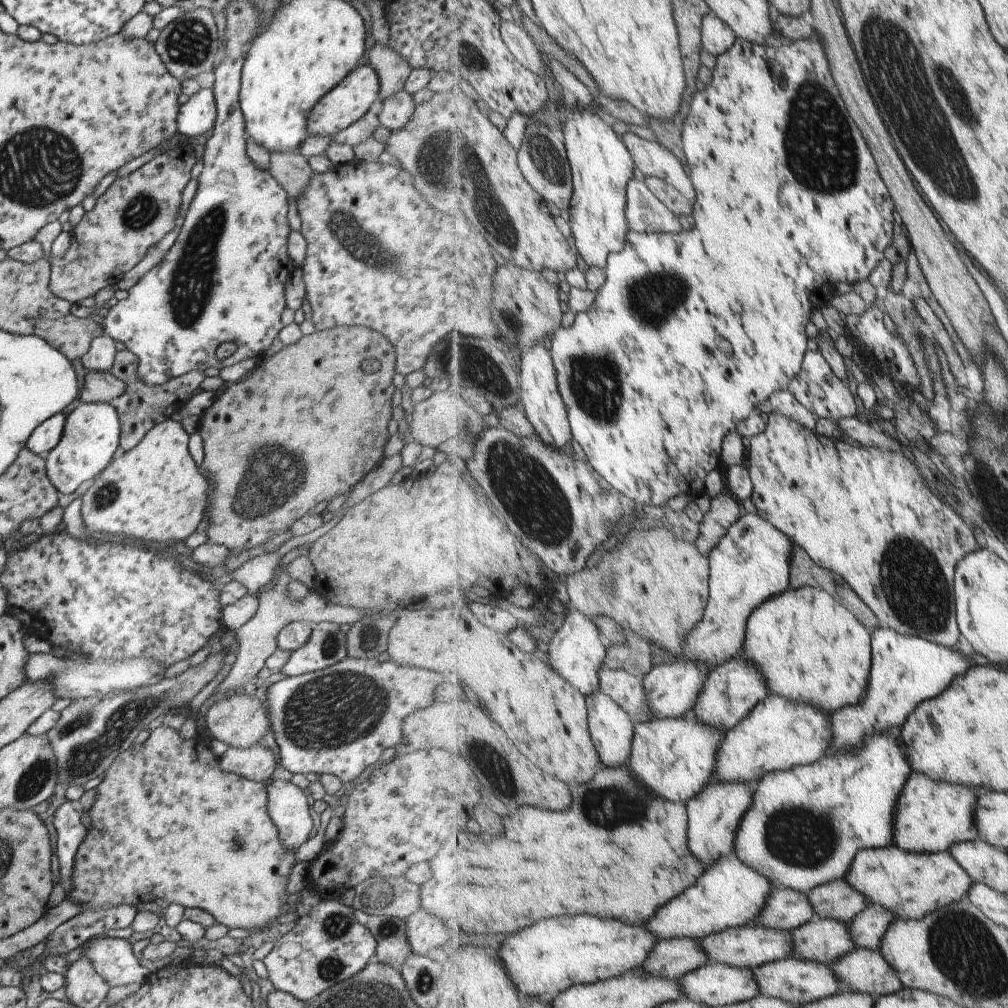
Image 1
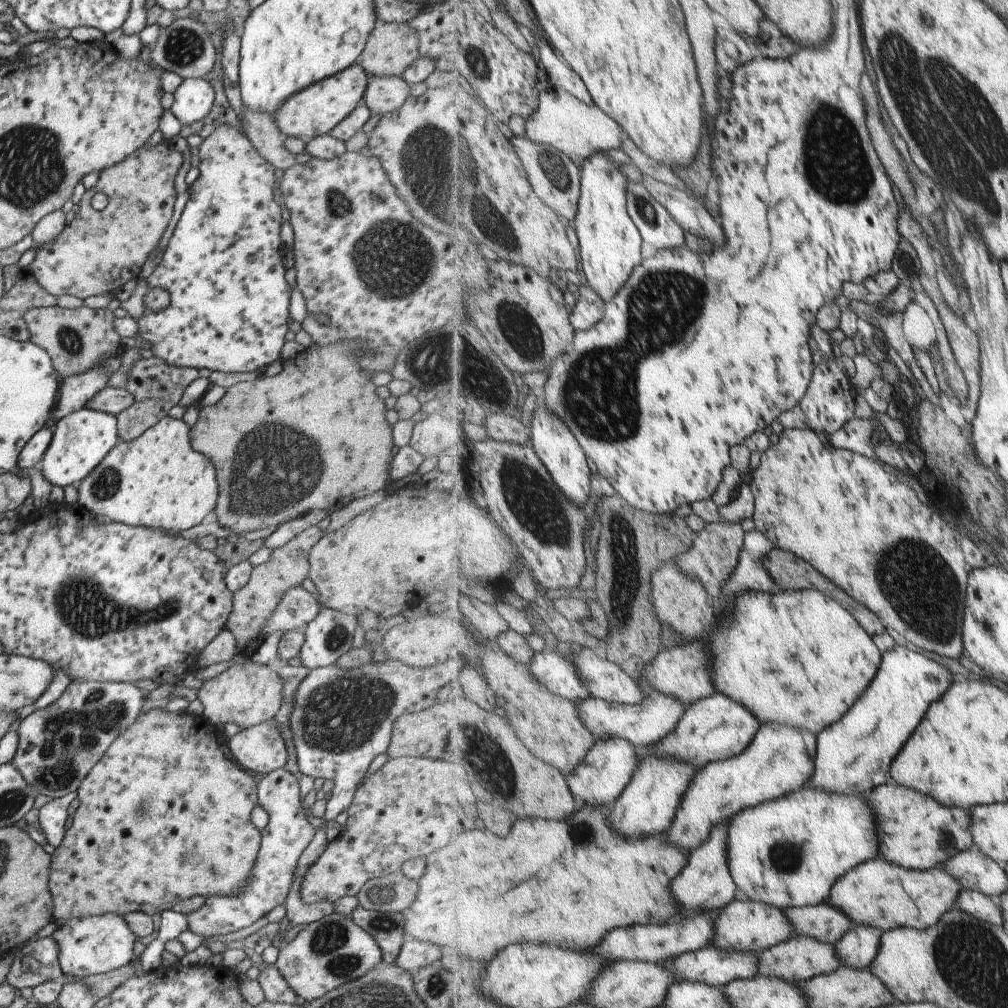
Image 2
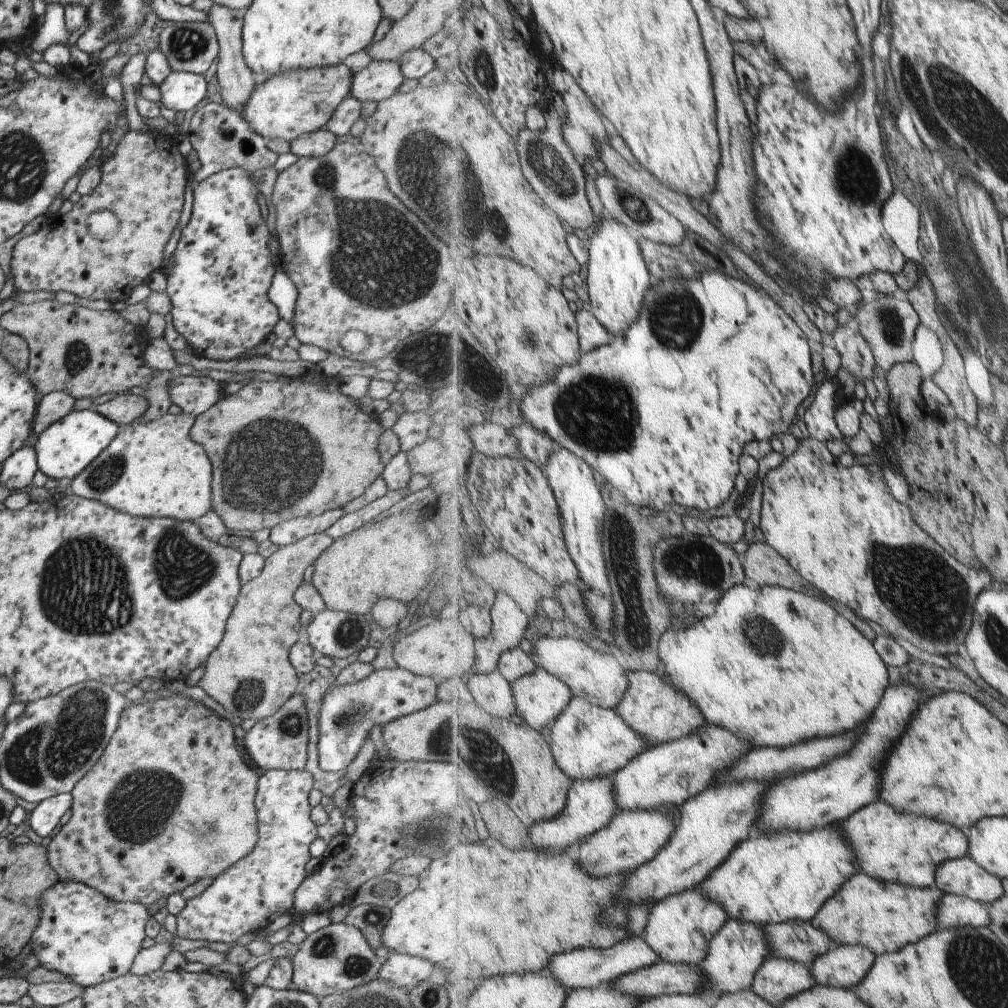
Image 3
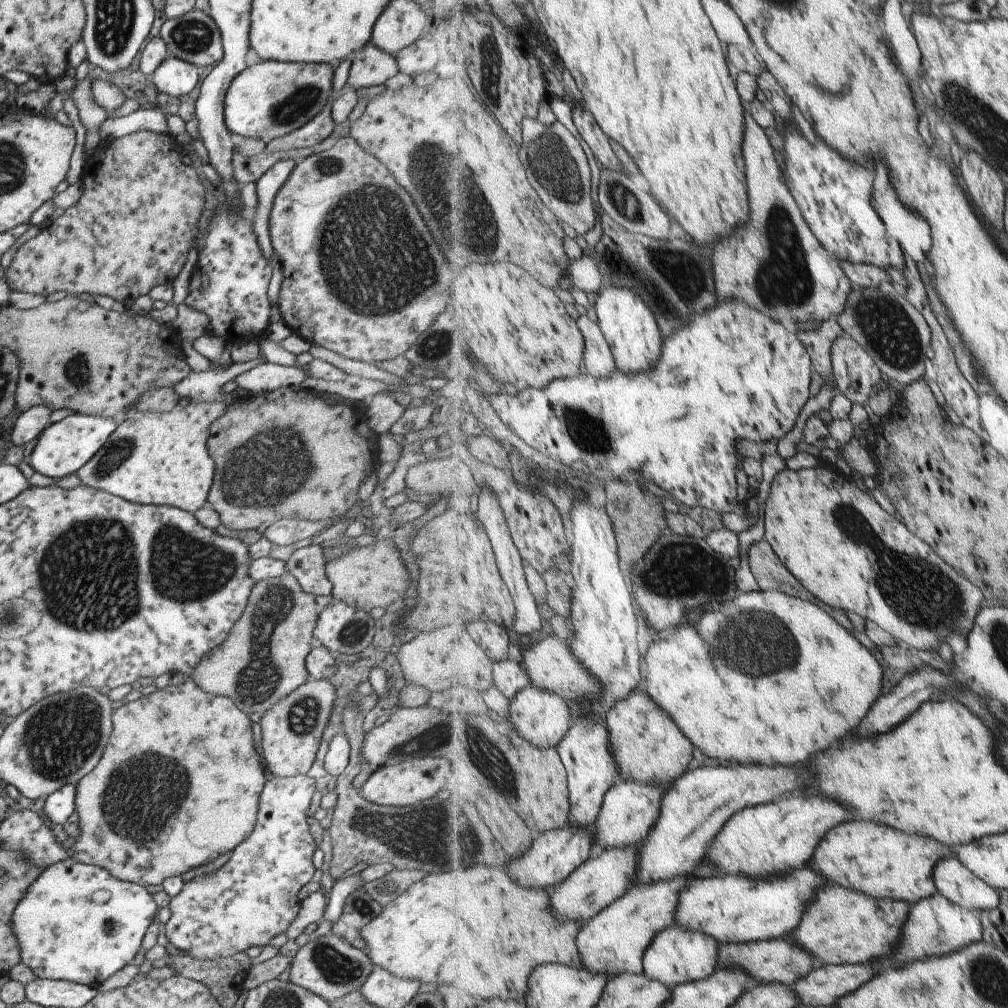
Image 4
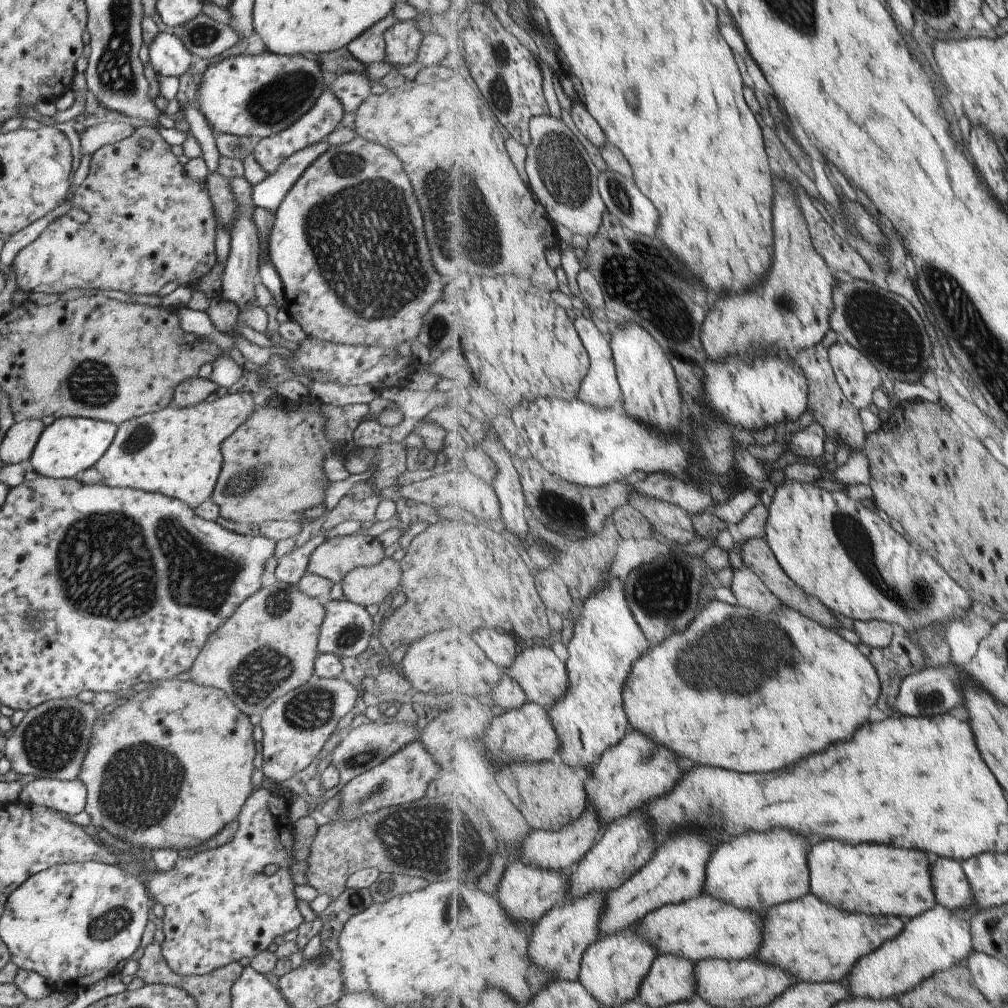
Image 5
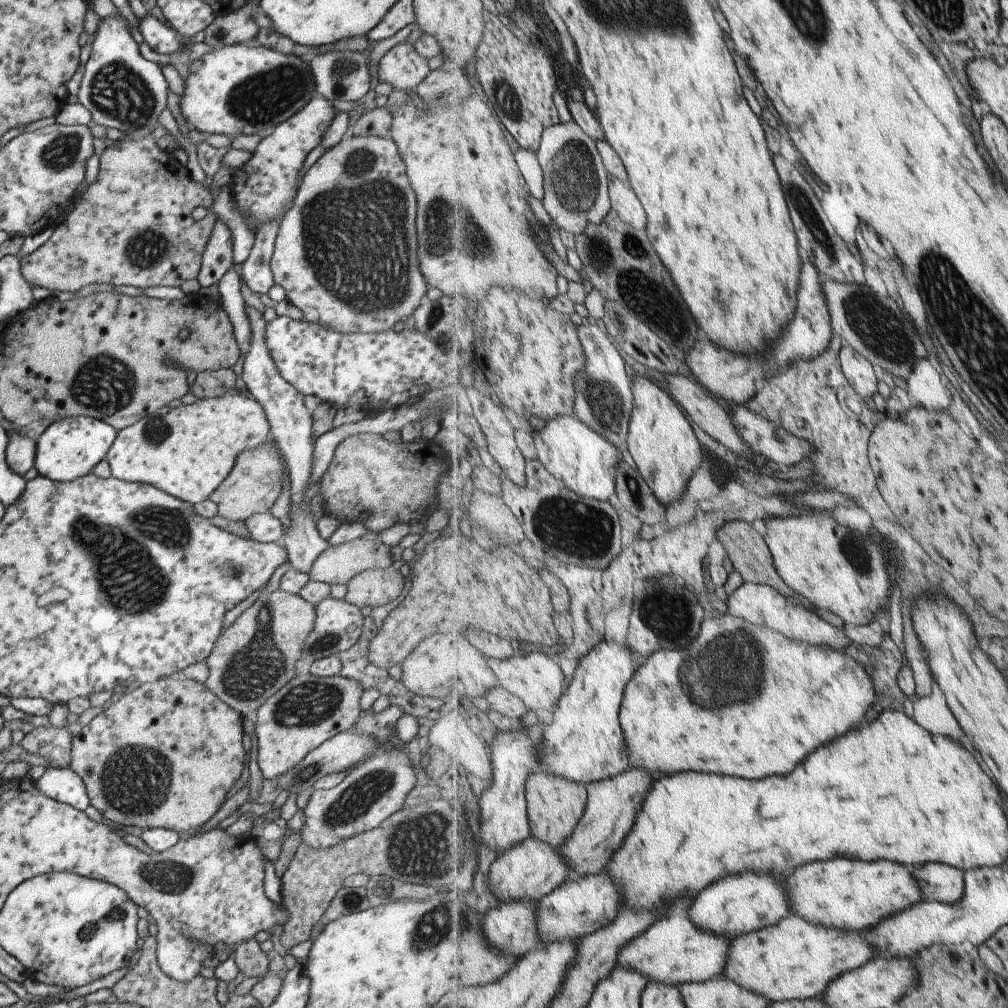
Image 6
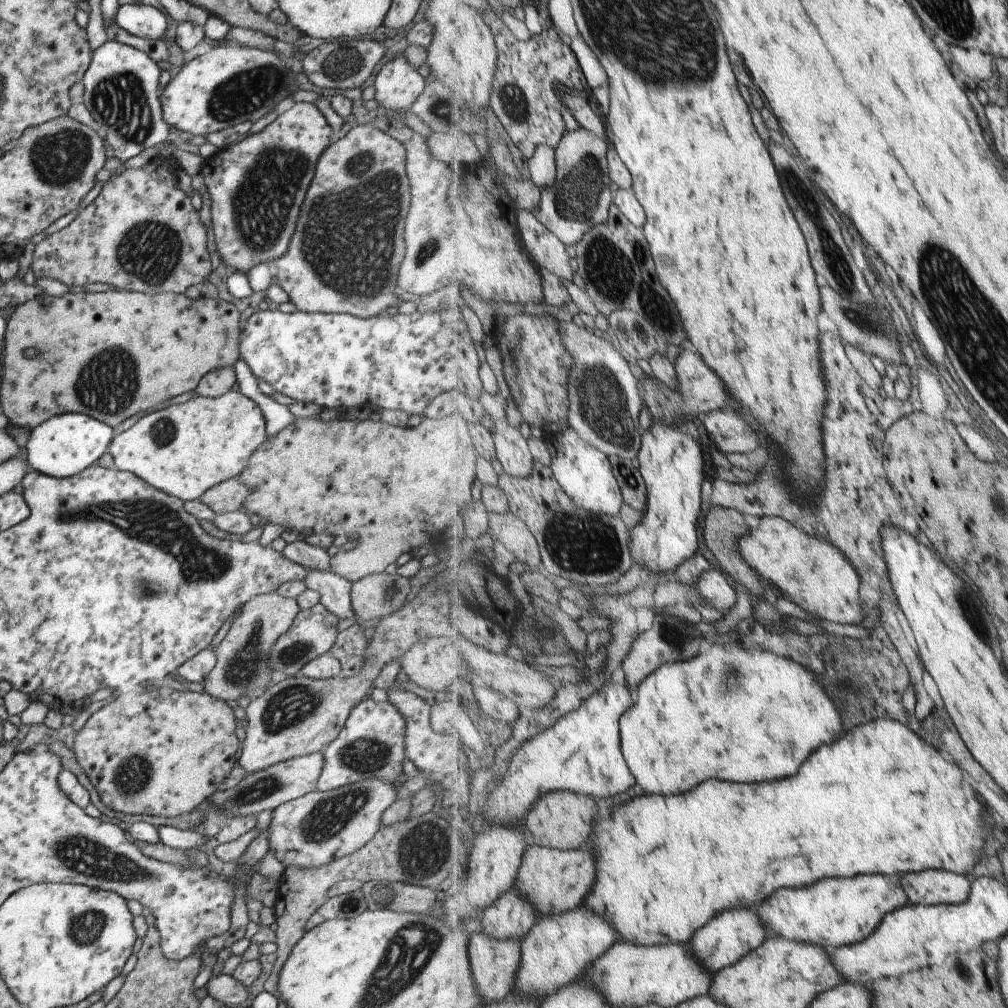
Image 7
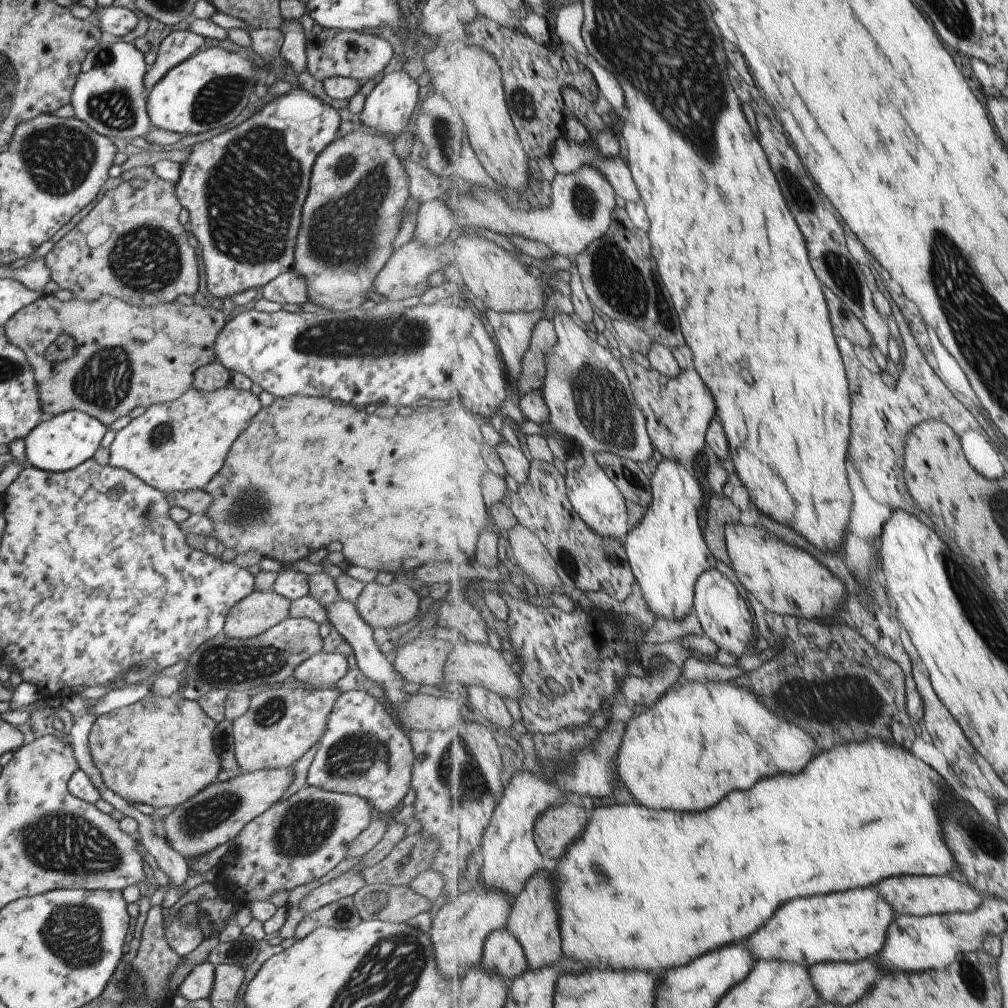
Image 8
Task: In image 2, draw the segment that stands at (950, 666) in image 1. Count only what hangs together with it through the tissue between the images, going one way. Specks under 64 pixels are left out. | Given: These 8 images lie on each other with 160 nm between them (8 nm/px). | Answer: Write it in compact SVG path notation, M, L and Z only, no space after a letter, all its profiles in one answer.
M897 646L883 653L878 676L871 690L851 708L851 712L835 726L821 734L819 770L811 778L811 786L837 794L863 794L881 784L887 784L889 766L899 750L913 736L929 706L937 702L951 686L951 674L935 660Z

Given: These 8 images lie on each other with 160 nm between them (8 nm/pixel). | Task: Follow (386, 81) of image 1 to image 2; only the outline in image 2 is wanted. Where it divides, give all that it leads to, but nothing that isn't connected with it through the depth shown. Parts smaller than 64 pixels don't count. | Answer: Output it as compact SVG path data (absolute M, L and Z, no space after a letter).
M405 21L378 22L368 34L358 65L367 76L400 76L418 54L418 32Z

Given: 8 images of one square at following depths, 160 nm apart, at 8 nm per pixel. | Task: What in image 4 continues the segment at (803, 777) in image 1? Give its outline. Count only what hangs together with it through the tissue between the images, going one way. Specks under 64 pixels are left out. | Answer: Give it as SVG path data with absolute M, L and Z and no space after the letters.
M803 867L803 870L788 871L787 875L772 875L771 880L735 876L691 880L687 890L683 890L683 898L679 898L676 924L715 937L719 944L785 939L799 926L806 904L817 897L823 885L828 884L828 880L817 876L813 870L813 867Z

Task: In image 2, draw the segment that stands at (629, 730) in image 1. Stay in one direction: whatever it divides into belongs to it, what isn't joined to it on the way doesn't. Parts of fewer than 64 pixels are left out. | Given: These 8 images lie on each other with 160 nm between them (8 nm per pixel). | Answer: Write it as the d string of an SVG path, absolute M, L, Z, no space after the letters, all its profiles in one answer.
M623 739L597 741L587 753L582 764L566 777L569 788L574 794L579 806L607 806L615 802L628 787L639 765L639 749L634 744Z

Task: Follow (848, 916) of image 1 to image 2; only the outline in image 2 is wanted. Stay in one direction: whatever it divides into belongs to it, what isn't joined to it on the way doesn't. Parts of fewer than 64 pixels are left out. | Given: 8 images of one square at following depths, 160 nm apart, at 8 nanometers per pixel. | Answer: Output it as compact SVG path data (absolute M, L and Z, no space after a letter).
M829 902L817 906L787 909L787 918L794 927L795 936L809 937L832 945L854 927L852 920Z

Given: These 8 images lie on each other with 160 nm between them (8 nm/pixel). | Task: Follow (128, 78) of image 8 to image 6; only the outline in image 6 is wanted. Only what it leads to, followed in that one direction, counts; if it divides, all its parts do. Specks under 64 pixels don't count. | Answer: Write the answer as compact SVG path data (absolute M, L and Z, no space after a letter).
M115 9L116 15L101 17L95 28L95 38L91 52L77 91L77 103L89 112L90 119L97 125L114 128L126 132L126 141L135 141L150 137L156 129L161 111L166 106L168 87L161 74L160 67L155 62L149 62L138 52L138 44L128 32L127 20Z

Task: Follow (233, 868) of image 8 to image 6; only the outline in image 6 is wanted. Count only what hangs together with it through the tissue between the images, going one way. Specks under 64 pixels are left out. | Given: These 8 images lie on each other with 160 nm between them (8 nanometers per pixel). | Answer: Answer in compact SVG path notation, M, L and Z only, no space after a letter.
M405 748L382 750L355 767L336 786L323 791L312 790L303 811L303 826L299 830L300 844L311 848L329 848L376 828L405 804L407 794L415 788L416 775Z

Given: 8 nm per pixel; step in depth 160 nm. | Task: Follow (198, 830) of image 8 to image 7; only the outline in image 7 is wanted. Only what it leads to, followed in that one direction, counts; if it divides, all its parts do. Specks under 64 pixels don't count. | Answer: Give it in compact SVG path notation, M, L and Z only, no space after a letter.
M321 752L297 756L251 775L245 774L243 780L233 788L223 790L223 792L216 791L209 799L209 804L213 804L215 808L219 806L225 816L247 816L247 814L255 816L266 809L273 811L282 803L287 803L289 800L314 791L322 768L323 756L321 756Z

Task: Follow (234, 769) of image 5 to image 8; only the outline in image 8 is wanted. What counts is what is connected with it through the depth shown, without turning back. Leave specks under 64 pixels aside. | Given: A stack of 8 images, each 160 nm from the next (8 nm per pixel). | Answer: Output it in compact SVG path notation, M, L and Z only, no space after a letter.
M179 692L169 696L145 696L137 702L97 715L87 734L88 753L103 784L119 798L170 810L216 780L219 754L212 744L212 731L216 725L196 701L183 698Z

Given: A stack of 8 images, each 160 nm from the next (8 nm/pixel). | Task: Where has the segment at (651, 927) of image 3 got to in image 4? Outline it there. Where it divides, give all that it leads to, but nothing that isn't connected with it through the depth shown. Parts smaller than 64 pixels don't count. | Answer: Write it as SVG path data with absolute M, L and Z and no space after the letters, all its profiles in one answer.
M677 924L660 932L653 944L646 950L644 973L649 978L664 983L670 989L676 986L707 980L717 969L720 945L715 937L702 931L683 930Z

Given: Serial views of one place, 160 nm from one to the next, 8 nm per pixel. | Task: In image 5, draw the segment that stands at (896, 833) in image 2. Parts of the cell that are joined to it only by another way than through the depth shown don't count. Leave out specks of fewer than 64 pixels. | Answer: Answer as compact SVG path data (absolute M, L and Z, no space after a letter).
M819 842L811 850L811 870L810 892L819 894L824 903L835 905L839 910L848 913L865 913L866 915L884 917L900 917L911 920L927 911L933 910L939 904L934 893L932 882L932 866L929 860L923 858L923 854L915 856L913 852L903 852L895 850L889 846L879 846L879 844L861 844L861 846L851 846L843 842Z

